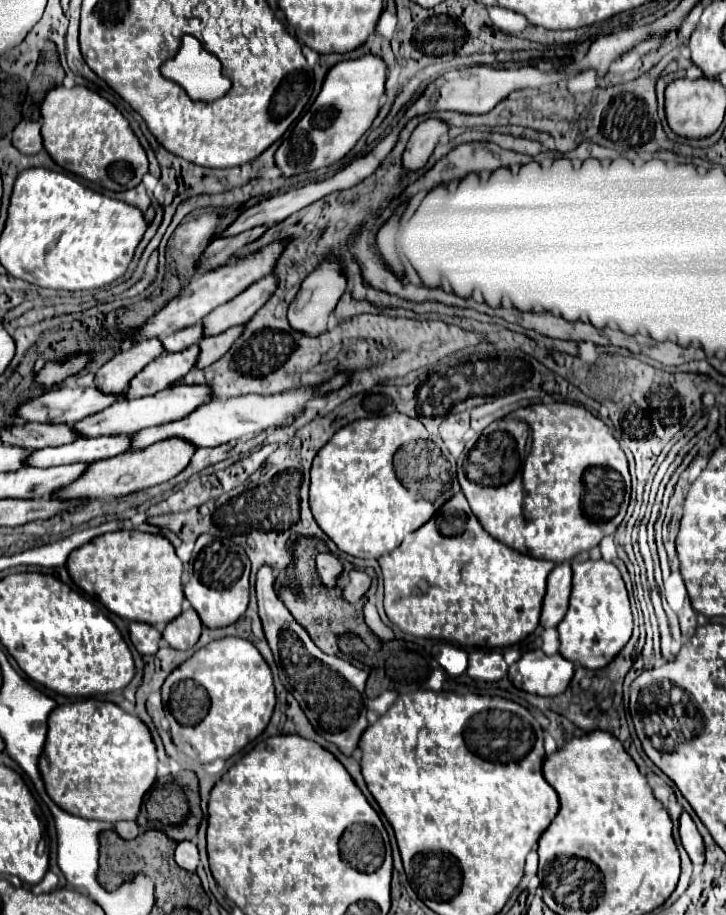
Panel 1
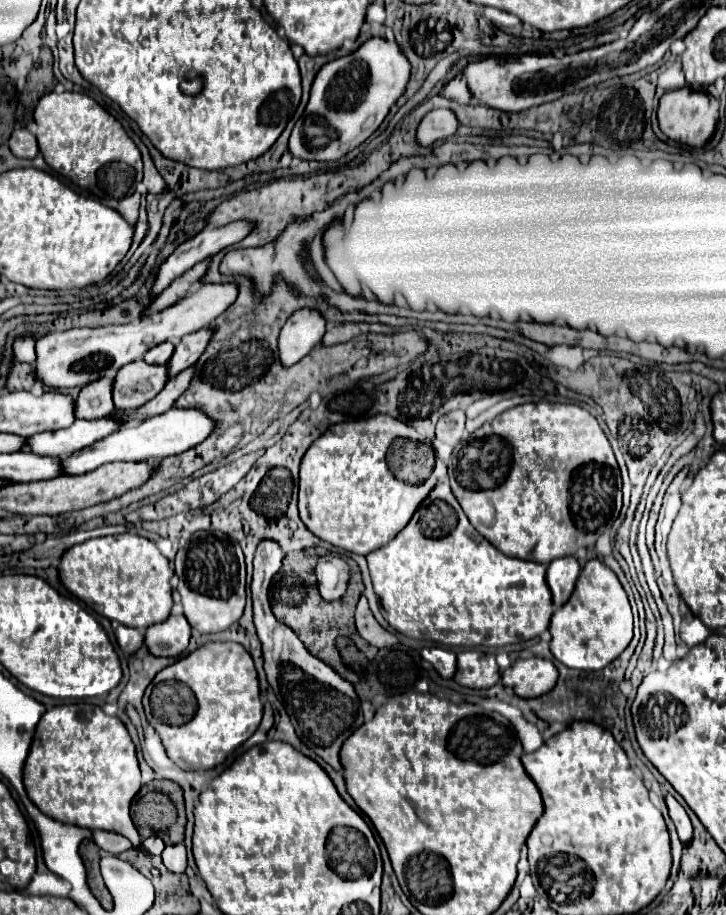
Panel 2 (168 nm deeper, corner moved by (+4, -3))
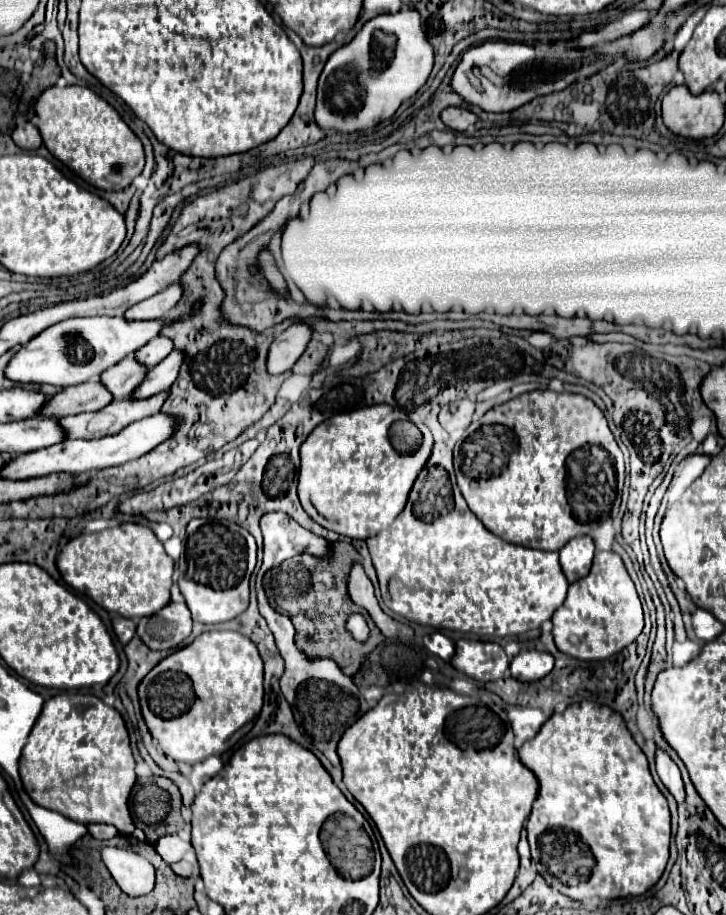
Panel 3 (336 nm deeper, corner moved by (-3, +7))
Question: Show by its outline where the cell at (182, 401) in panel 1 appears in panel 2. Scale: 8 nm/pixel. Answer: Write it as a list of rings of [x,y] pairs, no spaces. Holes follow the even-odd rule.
[[[104,416],[100,420],[76,420],[66,430],[40,432],[38,436],[28,438],[24,450],[40,456],[64,458],[94,444],[96,440],[112,434],[118,428],[122,428],[122,424],[114,422],[110,416]]]

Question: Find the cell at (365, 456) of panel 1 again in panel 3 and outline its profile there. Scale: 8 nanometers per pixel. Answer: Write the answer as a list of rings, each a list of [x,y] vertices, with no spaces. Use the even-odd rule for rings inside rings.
[[[389,404],[337,414],[301,444],[299,500],[305,512],[327,530],[367,540],[403,512],[413,482],[433,454],[433,444],[425,424],[413,424],[405,410]]]

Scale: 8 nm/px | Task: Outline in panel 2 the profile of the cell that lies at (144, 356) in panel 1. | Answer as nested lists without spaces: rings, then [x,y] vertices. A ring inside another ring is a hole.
[[[100,378],[80,390],[74,402],[76,418],[96,420],[114,410],[112,404],[112,378]]]

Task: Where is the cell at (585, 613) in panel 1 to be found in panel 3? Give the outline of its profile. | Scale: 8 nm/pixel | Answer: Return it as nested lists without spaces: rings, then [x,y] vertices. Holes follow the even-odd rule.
[[[597,552],[591,572],[569,585],[565,602],[551,622],[557,648],[577,660],[607,660],[629,646],[643,630],[643,610],[623,560],[615,552]]]

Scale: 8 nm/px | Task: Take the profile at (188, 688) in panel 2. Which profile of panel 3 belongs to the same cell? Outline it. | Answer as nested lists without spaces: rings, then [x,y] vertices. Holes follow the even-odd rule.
[[[205,632],[197,636],[189,646],[173,652],[161,660],[139,686],[141,706],[145,722],[157,738],[163,752],[175,760],[195,764],[209,756],[221,756],[233,748],[233,736],[239,728],[255,718],[263,706],[263,662],[257,646],[237,632]]]

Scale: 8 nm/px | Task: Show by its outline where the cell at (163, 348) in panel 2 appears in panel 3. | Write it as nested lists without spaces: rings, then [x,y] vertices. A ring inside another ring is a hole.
[[[161,334],[161,336],[153,338],[149,344],[145,344],[141,350],[137,350],[135,352],[135,358],[139,362],[145,362],[145,366],[151,366],[153,368],[163,358],[167,358],[171,354],[171,350],[173,350],[173,342],[167,336]]]

